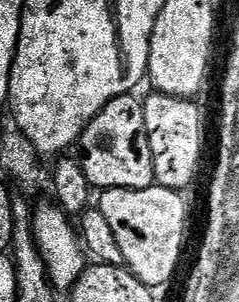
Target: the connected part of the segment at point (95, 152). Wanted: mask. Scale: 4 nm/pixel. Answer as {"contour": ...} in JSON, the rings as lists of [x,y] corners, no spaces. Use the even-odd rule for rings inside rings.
{"contour":[[[129,93],[110,101],[86,125],[78,140],[78,162],[92,189],[125,187],[146,189],[156,183],[146,133],[144,104],[135,94]]]}

